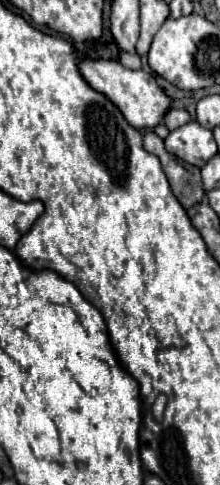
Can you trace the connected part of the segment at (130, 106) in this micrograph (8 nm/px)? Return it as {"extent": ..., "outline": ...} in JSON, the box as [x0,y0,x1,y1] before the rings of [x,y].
{"extent":[80,60,172,130],"outline":[[[84,60],[80,62],[80,72],[84,80],[98,92],[106,94],[124,114],[130,126],[138,130],[156,128],[162,124],[162,118],[166,116],[166,110],[172,108],[172,98],[166,96],[166,92],[156,84],[154,76],[144,70],[128,70],[116,60]]]}

